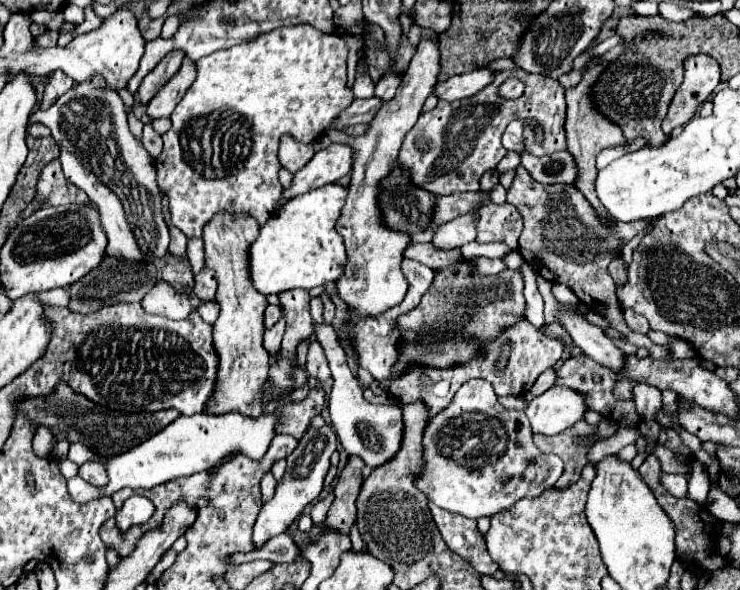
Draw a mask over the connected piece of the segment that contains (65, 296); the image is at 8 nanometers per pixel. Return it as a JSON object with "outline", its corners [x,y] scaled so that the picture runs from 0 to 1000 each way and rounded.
{"outline":[[[72,488],[66,495],[55,495],[53,505],[58,515],[69,515],[69,519],[93,519],[96,512],[93,488]]]}

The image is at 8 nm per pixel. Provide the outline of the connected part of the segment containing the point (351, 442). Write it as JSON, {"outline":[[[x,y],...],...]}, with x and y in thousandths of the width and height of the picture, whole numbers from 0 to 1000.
{"outline":[[[431,502],[420,505],[420,536],[426,542],[426,569],[434,580],[434,586],[439,590],[439,600],[442,600],[442,610],[447,620],[447,634],[450,634],[450,661],[445,668],[445,698],[447,698],[453,736],[455,736],[458,749],[464,753],[464,759],[469,763],[469,769],[482,769],[485,776],[491,776],[491,783],[496,790],[509,793],[518,783],[523,783],[526,776],[531,776],[542,756],[542,739],[545,739],[542,688],[539,685],[523,685],[523,688],[501,685],[491,675],[485,644],[477,637],[474,624],[469,620],[469,603],[455,576],[455,563],[450,559],[450,553],[436,553],[434,529],[436,529],[434,505]]]}

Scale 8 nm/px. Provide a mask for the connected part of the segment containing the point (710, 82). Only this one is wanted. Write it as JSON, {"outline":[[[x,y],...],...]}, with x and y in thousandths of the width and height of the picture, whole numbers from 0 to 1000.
{"outline":[[[936,92],[926,98],[923,115],[926,132],[904,176],[901,200],[896,203],[896,224],[901,231],[909,217],[926,214],[974,139],[974,119],[969,112],[969,102],[958,98],[955,92]]]}

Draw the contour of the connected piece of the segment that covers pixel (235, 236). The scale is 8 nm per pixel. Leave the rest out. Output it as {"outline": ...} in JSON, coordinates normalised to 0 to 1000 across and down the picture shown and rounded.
{"outline":[[[291,363],[277,390],[277,451],[293,464],[293,512],[299,519],[299,532],[288,553],[288,586],[296,600],[296,637],[293,661],[282,678],[277,698],[282,702],[304,702],[304,698],[326,698],[339,708],[347,708],[353,692],[353,651],[364,637],[364,597],[355,590],[355,529],[361,522],[358,498],[347,498],[342,492],[342,478],[336,478],[336,417],[347,407],[350,383],[345,369],[312,369],[309,363]]]}

